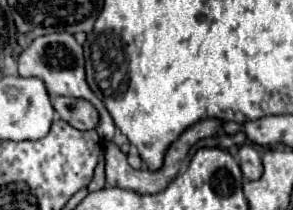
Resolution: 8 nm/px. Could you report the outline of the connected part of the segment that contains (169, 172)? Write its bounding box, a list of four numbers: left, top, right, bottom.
[104,119,222,193]

